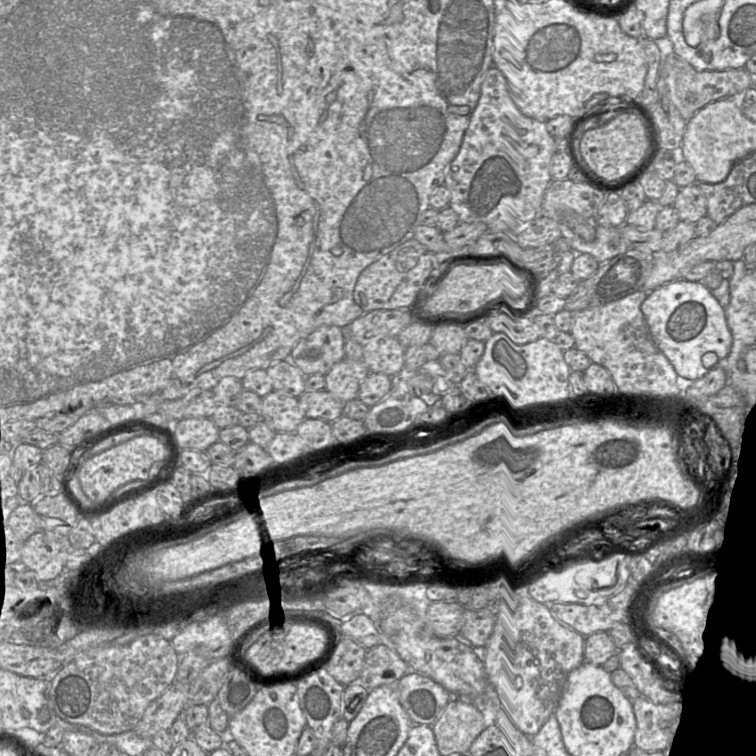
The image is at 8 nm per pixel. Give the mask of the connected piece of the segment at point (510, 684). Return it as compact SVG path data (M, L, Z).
M524 595L524 598L521 598L515 611L511 611L505 602L498 603L498 615L496 617L496 622L485 647L484 667L489 684L492 686L500 706L505 711L506 715L509 717L514 726L526 736L531 738L536 735L544 723L554 714L569 673L585 662L584 640L584 636L554 618L548 604L539 603L533 600L530 595Z

